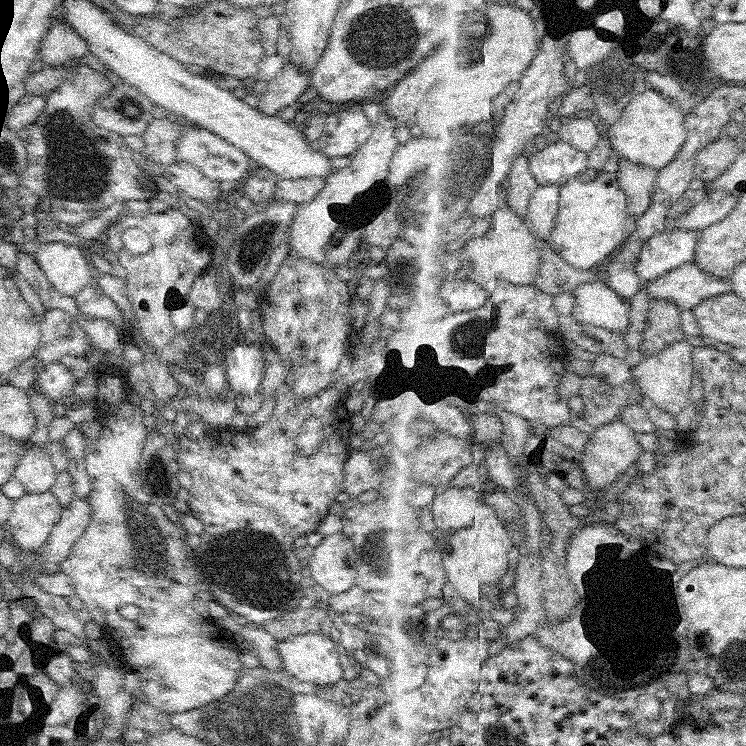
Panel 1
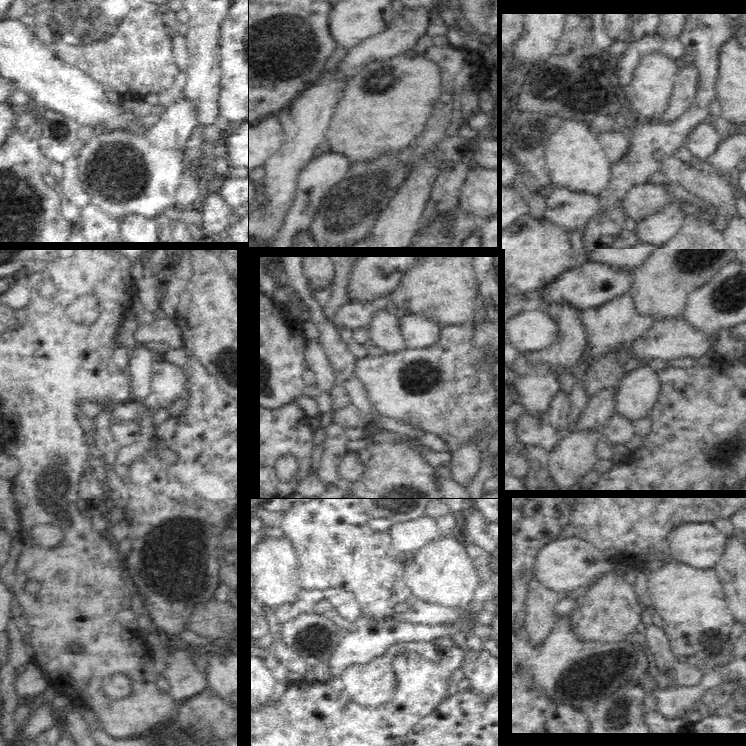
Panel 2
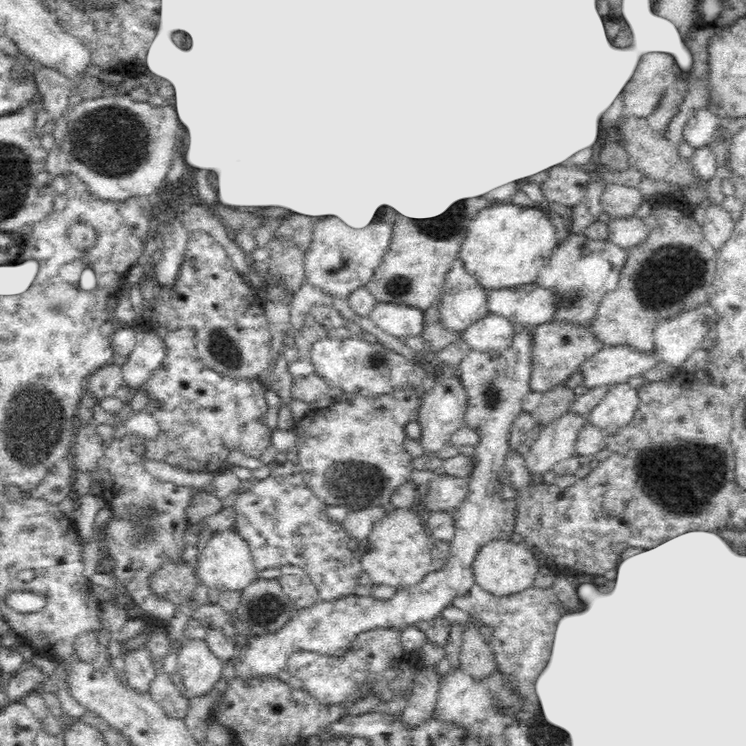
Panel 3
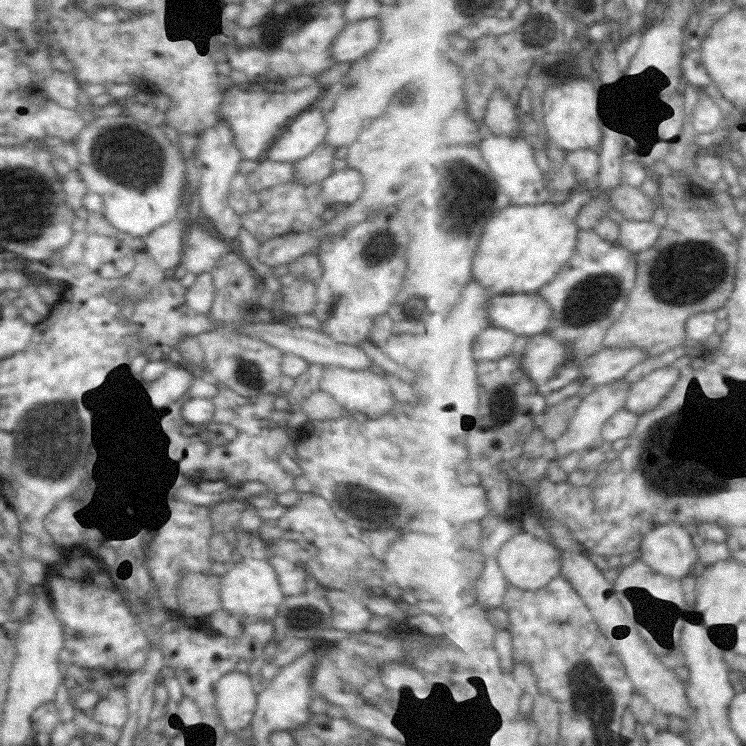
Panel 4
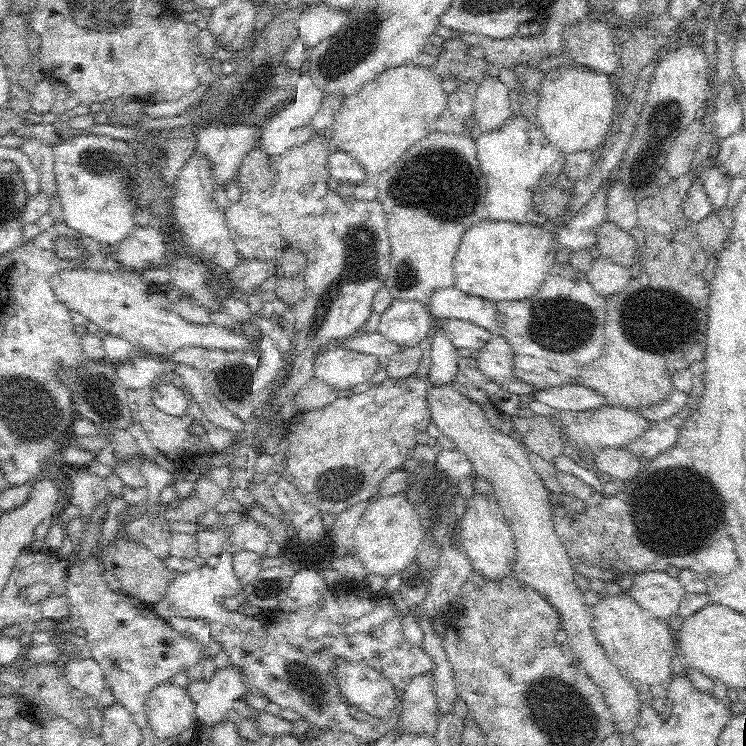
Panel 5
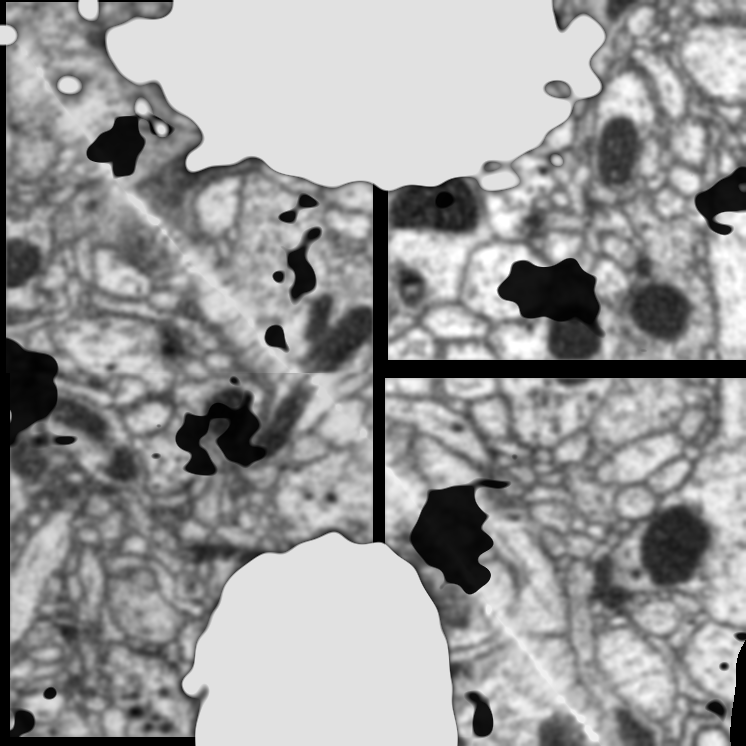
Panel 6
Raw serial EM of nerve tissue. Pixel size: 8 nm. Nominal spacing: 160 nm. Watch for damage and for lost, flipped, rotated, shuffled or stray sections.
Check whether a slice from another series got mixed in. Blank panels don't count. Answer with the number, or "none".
none

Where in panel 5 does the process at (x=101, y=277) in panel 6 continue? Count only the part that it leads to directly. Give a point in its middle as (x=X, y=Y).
(x=90, y=165)

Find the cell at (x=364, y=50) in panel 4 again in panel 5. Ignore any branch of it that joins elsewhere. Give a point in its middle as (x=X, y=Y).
(x=316, y=25)

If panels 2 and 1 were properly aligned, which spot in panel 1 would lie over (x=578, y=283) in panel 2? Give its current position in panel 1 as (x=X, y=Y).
(x=627, y=261)

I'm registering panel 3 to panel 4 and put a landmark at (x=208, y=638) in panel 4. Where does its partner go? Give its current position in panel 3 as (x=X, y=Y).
(x=170, y=621)

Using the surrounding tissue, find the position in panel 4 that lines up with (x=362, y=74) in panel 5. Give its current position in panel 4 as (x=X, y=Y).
(x=377, y=98)

